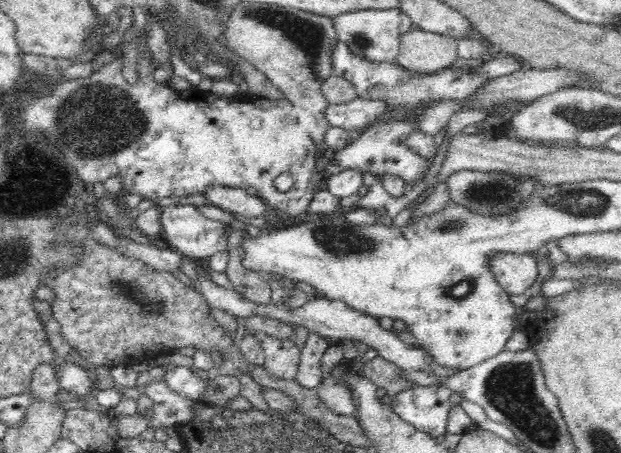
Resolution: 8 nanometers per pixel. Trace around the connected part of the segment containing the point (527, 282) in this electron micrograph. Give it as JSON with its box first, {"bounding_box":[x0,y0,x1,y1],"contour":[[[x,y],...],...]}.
{"bounding_box":[492,255,539,295],"contour":[[[534,255],[495,256],[492,259],[492,271],[499,286],[509,295],[523,295],[539,279],[538,260]]]}

